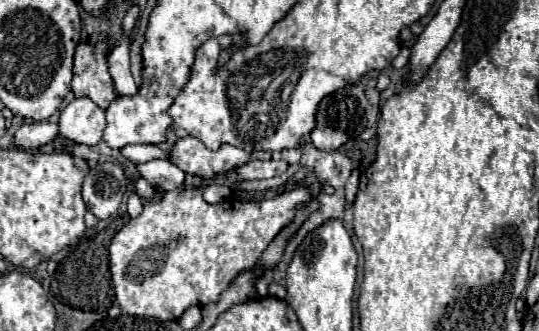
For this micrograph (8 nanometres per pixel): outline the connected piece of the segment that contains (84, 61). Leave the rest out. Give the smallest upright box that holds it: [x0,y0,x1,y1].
[73,34,119,108]

